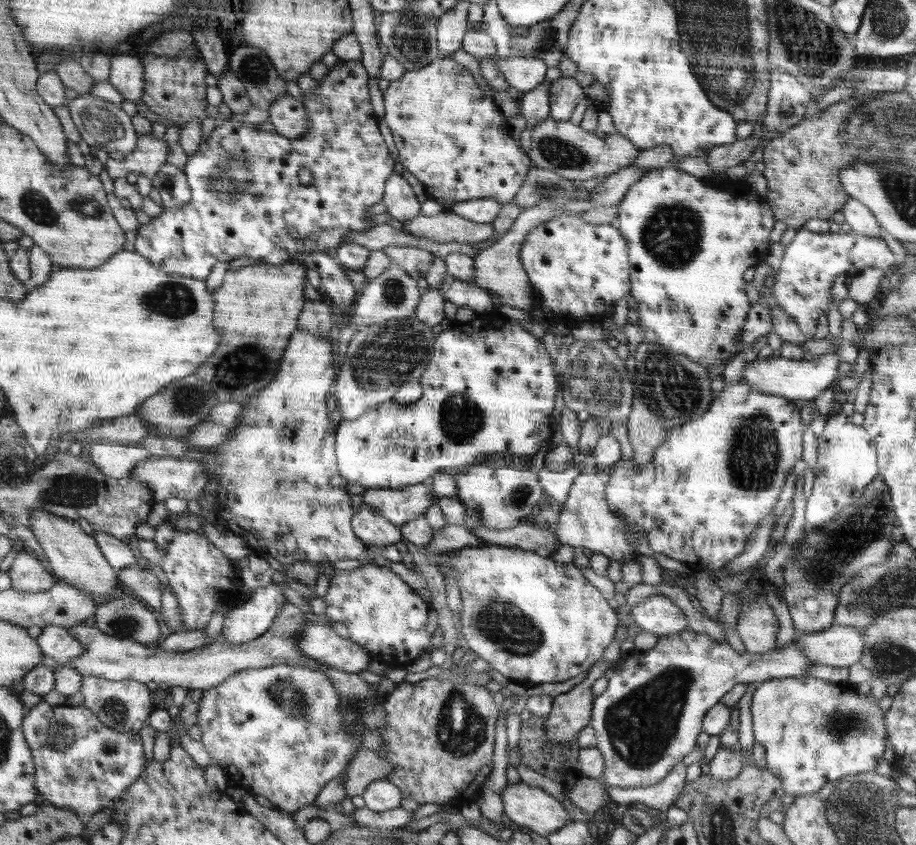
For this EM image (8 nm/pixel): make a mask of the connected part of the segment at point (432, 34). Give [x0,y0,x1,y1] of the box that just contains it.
[377,10,440,72]

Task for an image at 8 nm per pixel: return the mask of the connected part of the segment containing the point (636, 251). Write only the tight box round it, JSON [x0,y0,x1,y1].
[617,166,776,370]

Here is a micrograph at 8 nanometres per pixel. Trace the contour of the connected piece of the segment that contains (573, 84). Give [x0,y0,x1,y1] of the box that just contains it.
[549,77,588,121]

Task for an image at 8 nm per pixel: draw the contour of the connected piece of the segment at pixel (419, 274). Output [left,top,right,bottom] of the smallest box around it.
[382,246,434,278]

